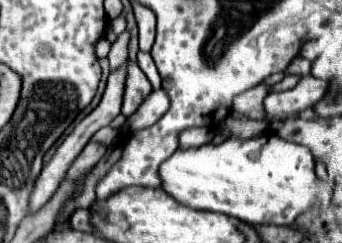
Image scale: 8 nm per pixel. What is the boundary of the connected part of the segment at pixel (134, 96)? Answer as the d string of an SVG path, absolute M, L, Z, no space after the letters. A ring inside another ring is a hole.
M127 61L127 81L125 81L125 97L123 97L121 113L125 117L133 115L135 109L139 107L139 103L149 93L151 93L151 83L147 81L141 67L135 61Z

